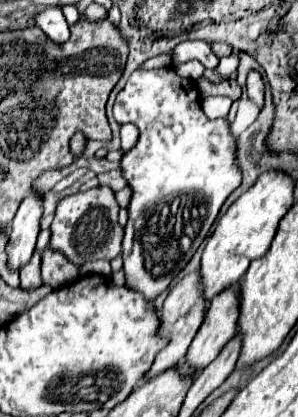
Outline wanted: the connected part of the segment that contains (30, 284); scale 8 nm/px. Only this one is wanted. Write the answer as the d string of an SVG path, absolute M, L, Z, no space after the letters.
M34 251L30 263L20 269L20 287L34 289L34 287L42 285L42 279L40 279L40 259L42 259L40 251Z

